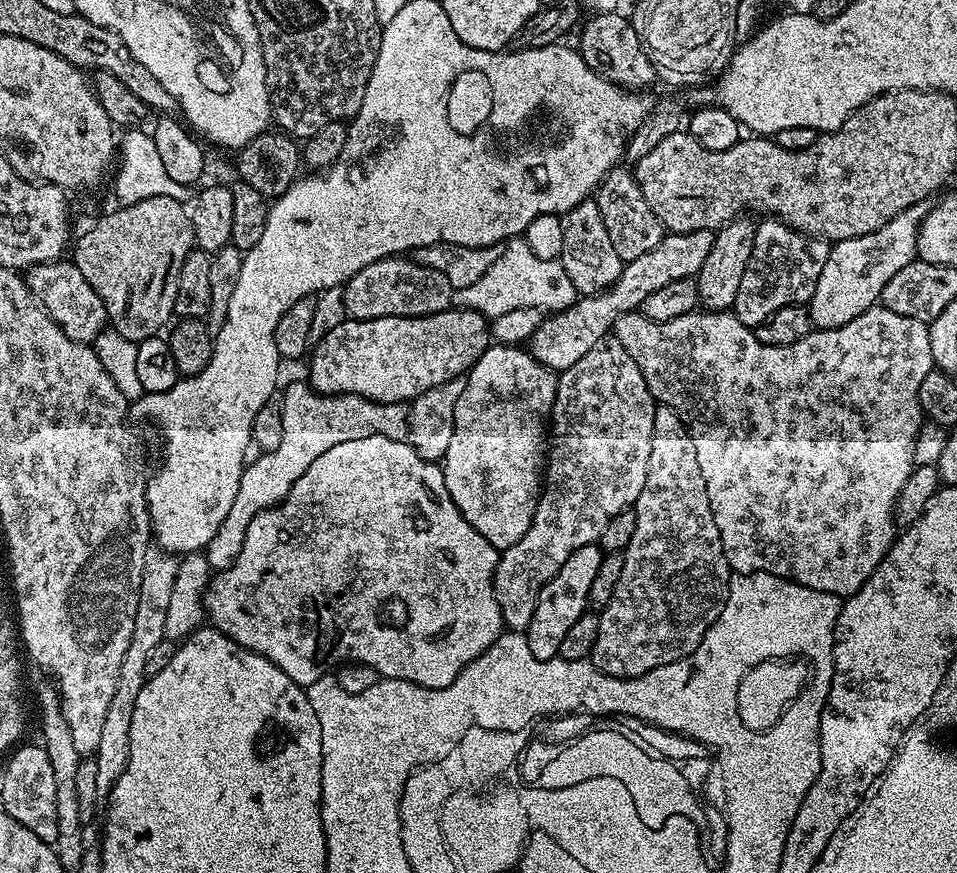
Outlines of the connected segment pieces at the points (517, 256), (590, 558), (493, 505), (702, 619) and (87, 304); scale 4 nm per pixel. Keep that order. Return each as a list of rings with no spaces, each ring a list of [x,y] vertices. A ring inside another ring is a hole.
[[[513,238],[503,245],[498,262],[465,288],[455,289],[452,293],[452,303],[458,308],[468,308],[471,312],[481,312],[485,318],[501,316],[506,310],[522,310],[537,308],[540,312],[551,314],[563,312],[578,298],[574,282],[566,278],[564,268],[559,260],[538,258],[530,246],[526,246],[523,238]],[[516,264],[524,266],[516,266]]]
[[[599,543],[578,546],[578,550],[562,562],[562,570],[558,570],[558,574],[542,586],[534,606],[534,618],[530,618],[530,626],[526,629],[530,654],[534,654],[534,658],[554,660],[559,657],[562,638],[566,638],[570,626],[574,626],[574,622],[589,611],[590,586],[594,583],[594,574],[598,574],[598,566],[602,566],[603,557]]]
[[[493,343],[480,355],[478,362],[468,369],[466,375],[468,378],[466,390],[462,390],[462,398],[458,398],[458,402],[454,406],[454,434],[450,437],[450,447],[446,450],[442,461],[446,490],[450,490],[450,498],[454,498],[454,506],[458,506],[462,518],[466,518],[466,522],[470,522],[470,526],[474,526],[474,530],[478,530],[478,534],[482,534],[482,538],[486,538],[486,542],[490,542],[498,550],[503,550],[514,546],[514,542],[518,542],[518,538],[522,538],[522,534],[526,534],[526,530],[530,530],[536,503],[540,501],[542,477],[546,472],[546,429],[550,424],[558,376],[551,368],[542,366],[542,362],[535,360],[531,352],[523,347],[497,343]]]
[[[663,406],[657,407],[654,414],[650,470],[646,474],[646,486],[642,486],[642,494],[638,494],[634,507],[634,534],[630,546],[623,550],[622,578],[618,578],[610,602],[599,609],[598,642],[594,642],[590,657],[598,670],[618,678],[634,678],[658,666],[685,660],[700,645],[728,597],[730,569],[722,550],[718,526],[714,526],[706,481],[698,466],[698,453],[682,418]]]
[[[61,258],[48,264],[36,264],[27,269],[26,283],[36,301],[54,318],[57,326],[70,338],[79,344],[91,345],[105,331],[108,315],[102,306],[102,298],[94,294],[94,286],[82,278],[82,270],[73,264],[71,259]]]

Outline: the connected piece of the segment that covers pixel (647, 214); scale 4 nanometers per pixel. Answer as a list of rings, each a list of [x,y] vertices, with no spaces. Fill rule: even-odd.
[[[624,166],[611,168],[606,178],[596,187],[594,199],[598,210],[602,210],[602,223],[606,226],[606,234],[610,234],[610,242],[618,258],[625,262],[638,258],[641,254],[650,254],[658,242],[666,234],[664,223],[650,210],[650,202],[646,202],[646,194],[638,186],[635,175]]]

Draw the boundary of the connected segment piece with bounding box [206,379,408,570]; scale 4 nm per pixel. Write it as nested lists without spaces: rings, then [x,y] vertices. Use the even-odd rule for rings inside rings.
[[[300,380],[294,381],[285,390],[284,396],[282,392],[282,442],[278,442],[278,450],[262,452],[256,462],[244,465],[244,473],[238,482],[238,495],[230,505],[226,518],[222,518],[222,526],[218,526],[214,538],[210,538],[206,557],[212,570],[226,569],[236,561],[238,550],[242,550],[244,531],[252,519],[262,510],[279,506],[318,454],[326,454],[326,450],[330,450],[330,446],[338,446],[338,442],[354,442],[354,438],[381,436],[408,439],[408,410],[404,404],[387,404],[354,394],[326,396]]]

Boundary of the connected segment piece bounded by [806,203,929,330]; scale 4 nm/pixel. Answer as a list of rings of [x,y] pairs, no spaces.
[[[927,203],[915,204],[902,210],[902,214],[882,226],[882,230],[862,234],[858,238],[837,240],[829,247],[826,266],[822,266],[822,274],[818,274],[818,286],[814,286],[814,294],[806,305],[813,329],[846,326],[850,318],[858,318],[858,314],[879,301],[882,286],[886,286],[886,282],[890,282],[890,278],[894,278],[902,266],[917,259],[916,239],[920,222],[928,209]]]

